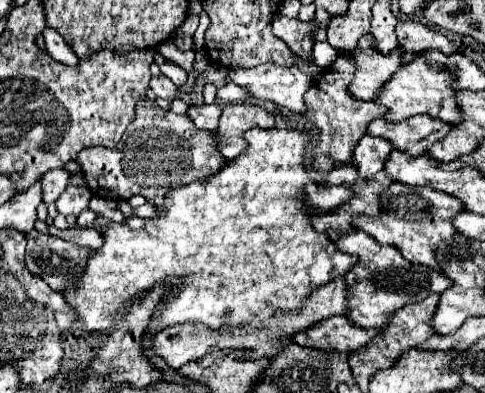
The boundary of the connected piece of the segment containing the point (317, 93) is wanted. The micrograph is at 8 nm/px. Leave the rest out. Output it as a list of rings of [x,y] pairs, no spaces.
[[[340,54],[336,62],[328,66],[324,74],[318,78],[316,88],[308,90],[308,110],[304,112],[304,116],[320,130],[312,160],[312,166],[316,170],[328,172],[334,170],[336,164],[352,164],[354,148],[358,146],[360,138],[368,132],[368,124],[376,118],[384,118],[388,112],[386,106],[378,102],[358,100],[350,94],[348,86],[354,74],[356,74],[356,60],[350,54]]]

